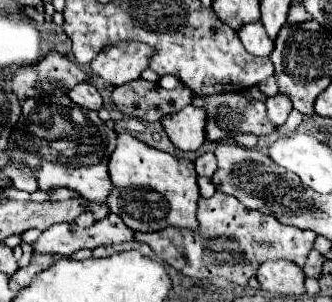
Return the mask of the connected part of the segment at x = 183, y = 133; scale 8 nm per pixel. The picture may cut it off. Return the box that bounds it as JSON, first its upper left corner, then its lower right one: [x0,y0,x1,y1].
[160,104,206,152]

